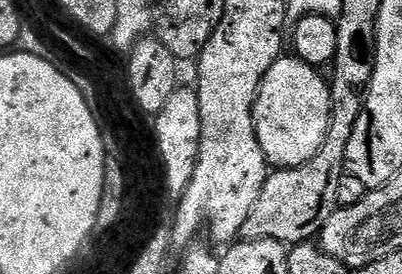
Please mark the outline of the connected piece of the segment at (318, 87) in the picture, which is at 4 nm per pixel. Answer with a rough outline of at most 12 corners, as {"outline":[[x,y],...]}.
{"outline":[[280,57],[254,98],[274,169],[312,161],[328,137],[330,85]]}

